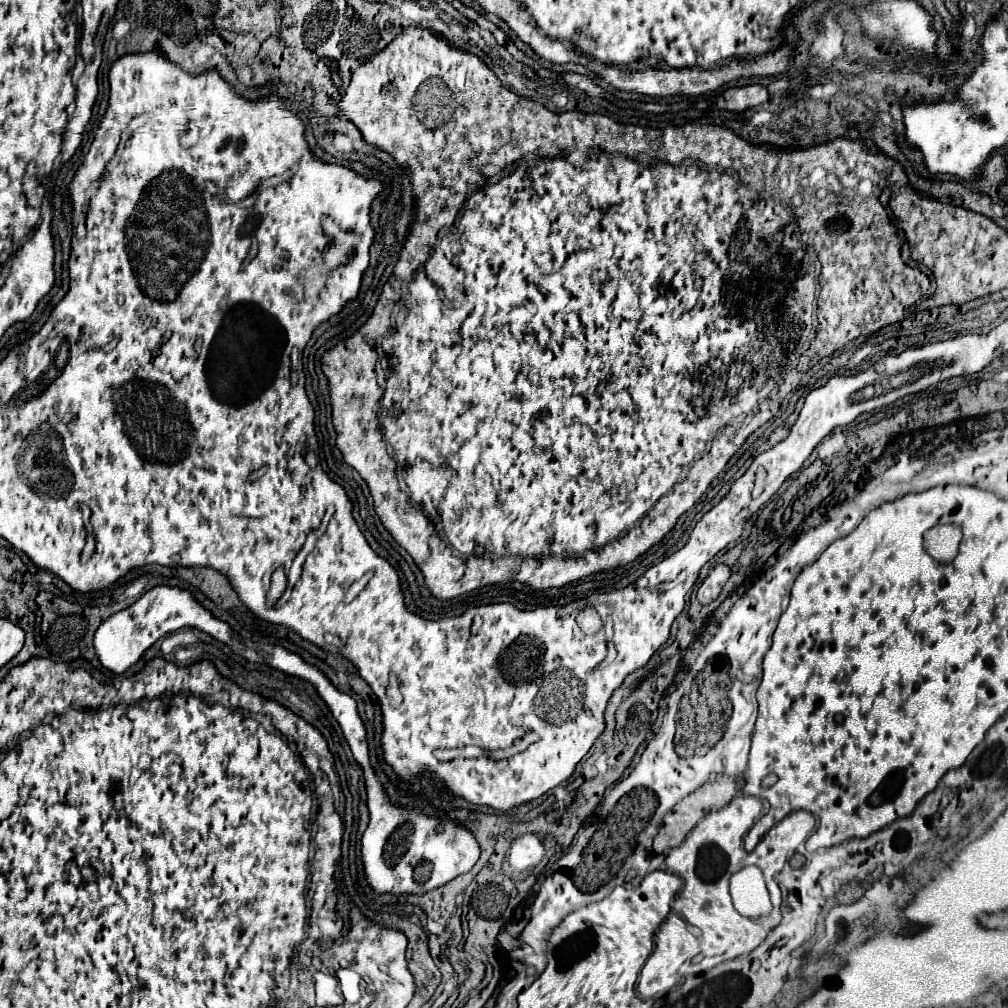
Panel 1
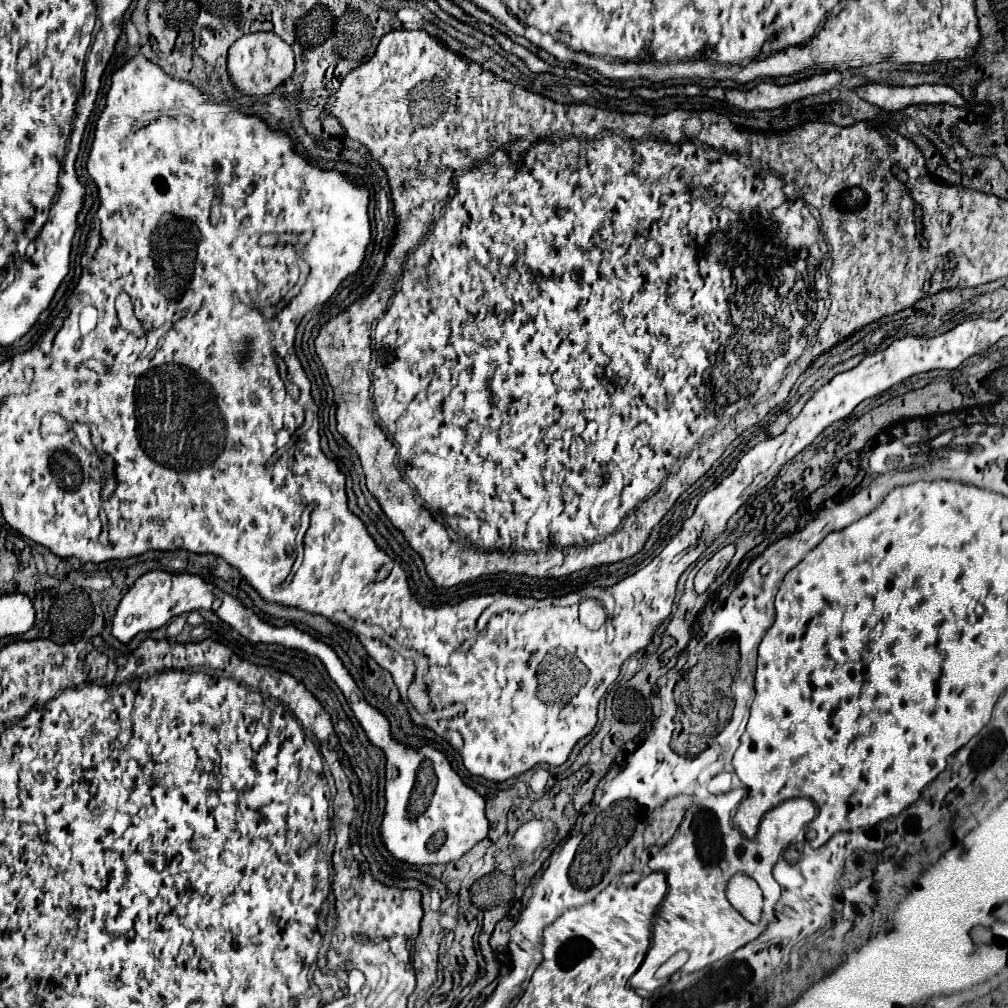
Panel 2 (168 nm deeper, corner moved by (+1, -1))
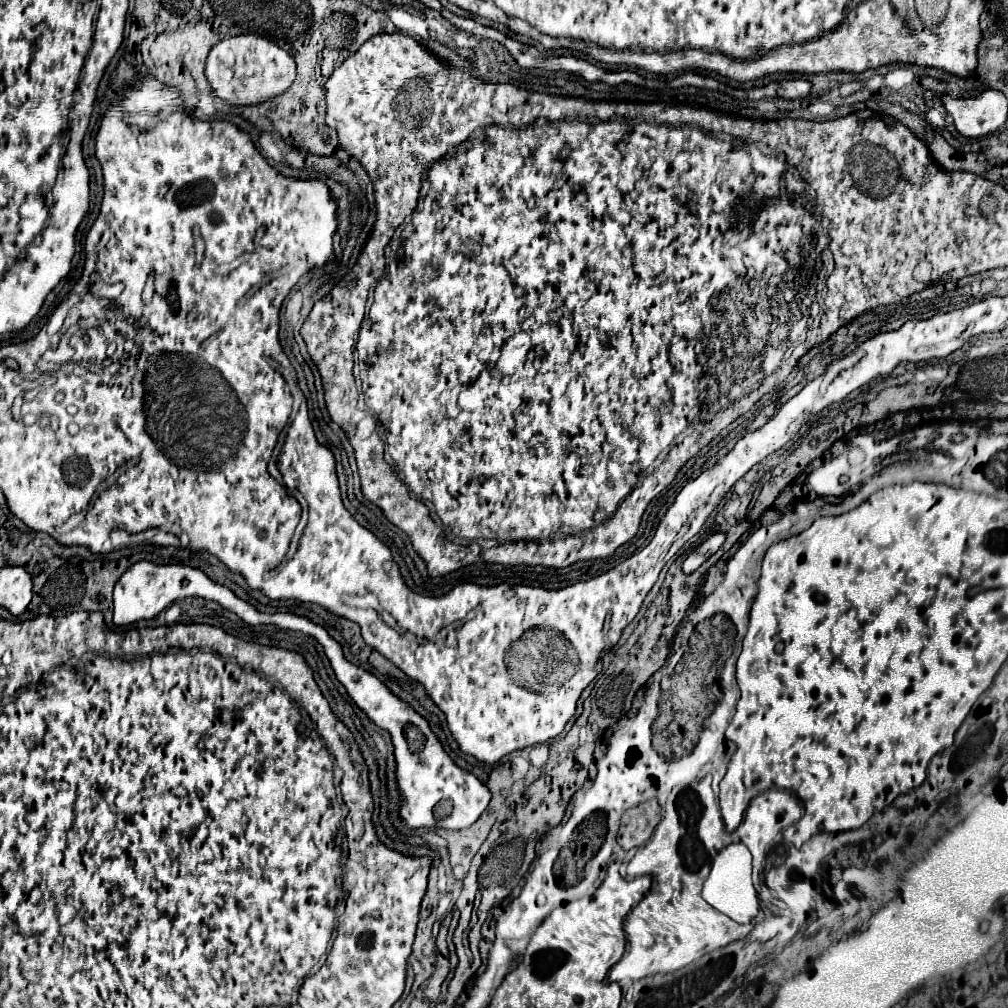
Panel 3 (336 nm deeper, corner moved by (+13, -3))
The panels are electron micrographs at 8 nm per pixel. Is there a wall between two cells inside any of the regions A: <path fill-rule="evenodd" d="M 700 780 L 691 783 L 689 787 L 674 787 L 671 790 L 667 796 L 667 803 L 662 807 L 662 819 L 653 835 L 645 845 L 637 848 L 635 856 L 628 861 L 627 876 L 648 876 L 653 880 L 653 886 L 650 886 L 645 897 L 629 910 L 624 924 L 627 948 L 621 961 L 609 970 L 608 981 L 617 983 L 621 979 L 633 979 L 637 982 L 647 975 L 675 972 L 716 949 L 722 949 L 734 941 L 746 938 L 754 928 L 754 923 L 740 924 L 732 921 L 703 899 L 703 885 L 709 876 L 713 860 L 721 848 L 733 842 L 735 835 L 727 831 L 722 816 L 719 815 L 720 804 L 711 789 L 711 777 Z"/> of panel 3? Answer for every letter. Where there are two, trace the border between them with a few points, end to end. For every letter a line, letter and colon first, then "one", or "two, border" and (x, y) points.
A: one

